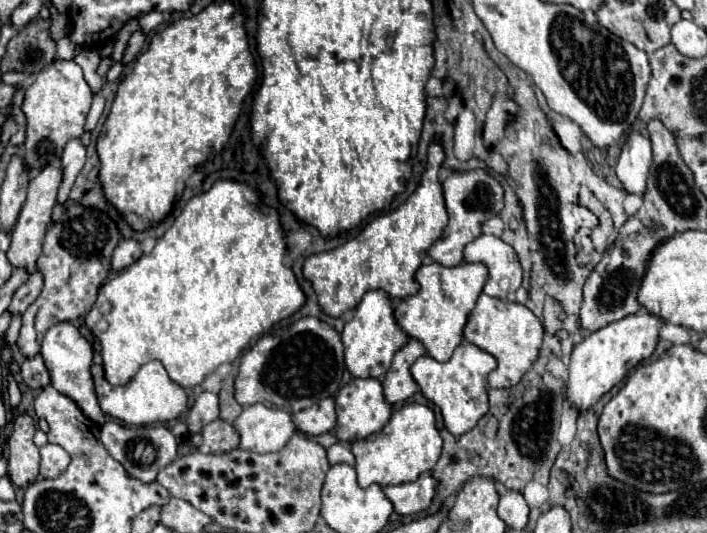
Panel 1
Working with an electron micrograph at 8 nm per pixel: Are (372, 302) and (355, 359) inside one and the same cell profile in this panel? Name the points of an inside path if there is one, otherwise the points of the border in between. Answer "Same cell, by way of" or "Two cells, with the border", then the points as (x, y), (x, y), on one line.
Same cell, by way of (363, 338)

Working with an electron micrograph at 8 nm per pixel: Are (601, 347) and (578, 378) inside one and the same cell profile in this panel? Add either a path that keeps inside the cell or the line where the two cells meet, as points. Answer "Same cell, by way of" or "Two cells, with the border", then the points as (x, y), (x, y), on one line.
Same cell, by way of (593, 365)

